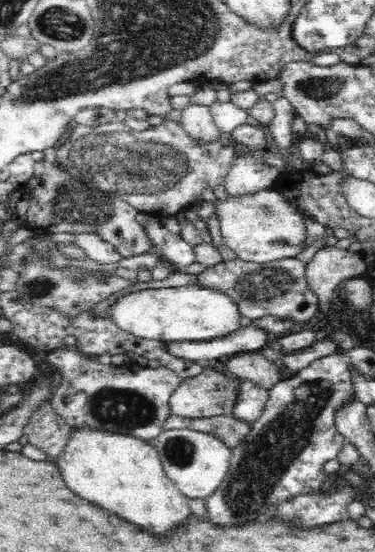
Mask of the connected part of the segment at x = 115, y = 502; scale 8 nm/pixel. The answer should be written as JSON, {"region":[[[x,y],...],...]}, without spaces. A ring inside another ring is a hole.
{"region":[[[83,426],[72,428],[69,436],[69,443],[65,444],[65,449],[56,456],[54,463],[62,475],[62,479],[67,483],[67,487],[81,499],[99,505],[101,509],[118,515],[121,519],[141,526],[141,530],[153,533],[157,531],[159,535],[169,533],[179,527],[192,513],[185,497],[177,486],[167,477],[160,455],[153,445],[148,441],[137,439],[125,432],[111,430],[101,430],[99,427]]]}

